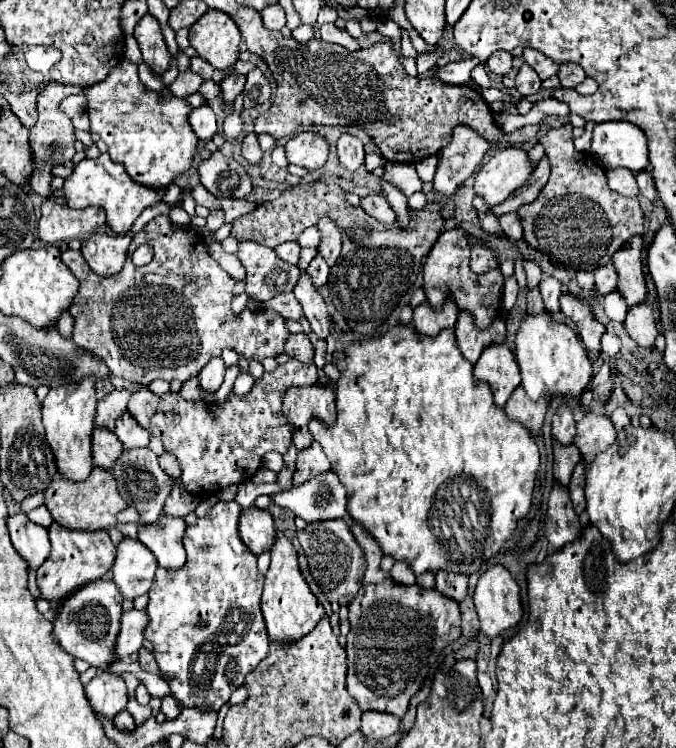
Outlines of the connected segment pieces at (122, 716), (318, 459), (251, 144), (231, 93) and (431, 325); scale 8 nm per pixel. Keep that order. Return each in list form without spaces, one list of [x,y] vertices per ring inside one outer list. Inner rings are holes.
[[[120,710],[120,714],[116,714],[116,718],[114,718],[114,724],[116,724],[116,728],[120,728],[124,732],[130,732],[130,730],[136,728],[134,718],[130,716],[128,710]]]
[[[318,442],[312,446],[298,450],[298,460],[296,460],[296,474],[294,474],[294,484],[302,484],[310,480],[312,476],[318,476],[322,472],[330,470],[330,462]]]
[[[248,132],[244,142],[242,142],[242,156],[250,162],[250,164],[260,164],[262,160],[262,150],[258,146],[258,140],[256,140],[256,134],[254,132]]]
[[[240,72],[228,74],[228,76],[222,80],[224,100],[226,100],[226,102],[232,102],[232,100],[244,90],[244,82],[246,82],[246,76],[244,76],[244,74],[240,74]]]
[[[452,296],[446,298],[444,306],[440,310],[428,306],[428,302],[422,302],[420,306],[414,308],[414,326],[420,334],[426,336],[436,336],[442,328],[454,328],[456,318],[458,318],[458,306]]]

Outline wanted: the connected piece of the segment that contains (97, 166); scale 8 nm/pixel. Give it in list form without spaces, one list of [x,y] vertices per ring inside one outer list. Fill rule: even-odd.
[[[100,154],[98,158],[84,158],[82,162],[78,162],[72,176],[64,182],[64,192],[68,206],[72,208],[102,206],[108,214],[106,222],[112,226],[114,232],[130,230],[140,212],[152,204],[158,204],[166,194],[166,190],[152,190],[150,186],[140,186],[138,182],[132,182],[124,166],[110,160],[108,154]]]

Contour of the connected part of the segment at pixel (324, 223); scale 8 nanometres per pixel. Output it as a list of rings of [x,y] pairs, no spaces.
[[[320,218],[318,222],[318,230],[322,234],[322,244],[318,248],[318,252],[324,256],[324,260],[332,266],[336,262],[336,258],[340,256],[340,248],[342,248],[342,230],[330,220],[330,218]]]

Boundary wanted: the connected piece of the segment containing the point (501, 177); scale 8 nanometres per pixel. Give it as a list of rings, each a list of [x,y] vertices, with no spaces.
[[[506,146],[492,154],[492,158],[476,174],[474,190],[484,196],[490,206],[504,202],[514,190],[524,186],[534,172],[528,152],[522,148]]]

